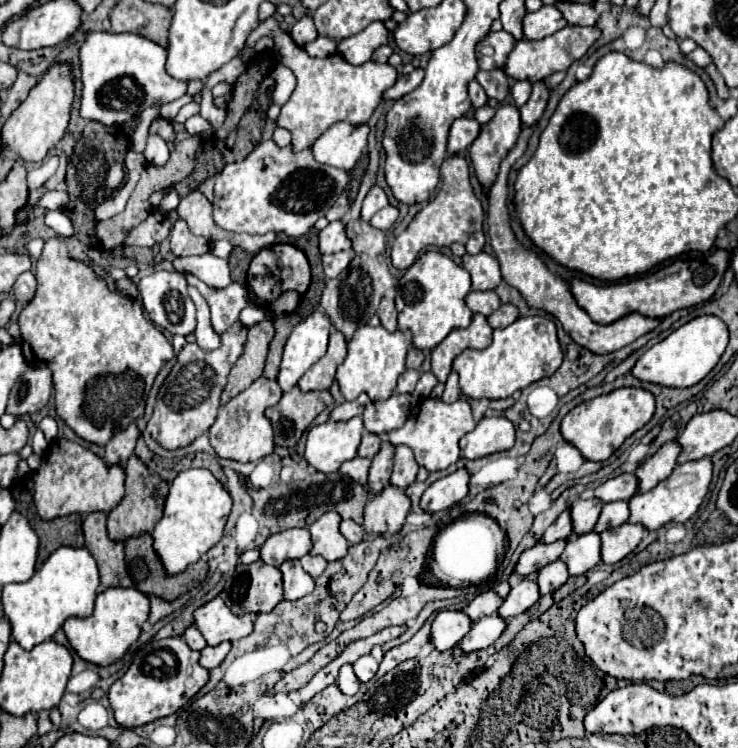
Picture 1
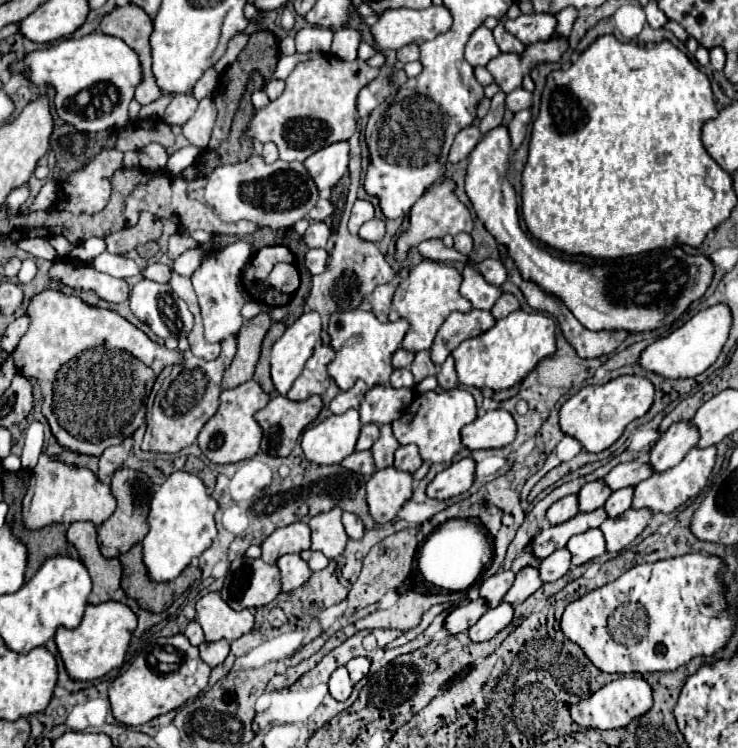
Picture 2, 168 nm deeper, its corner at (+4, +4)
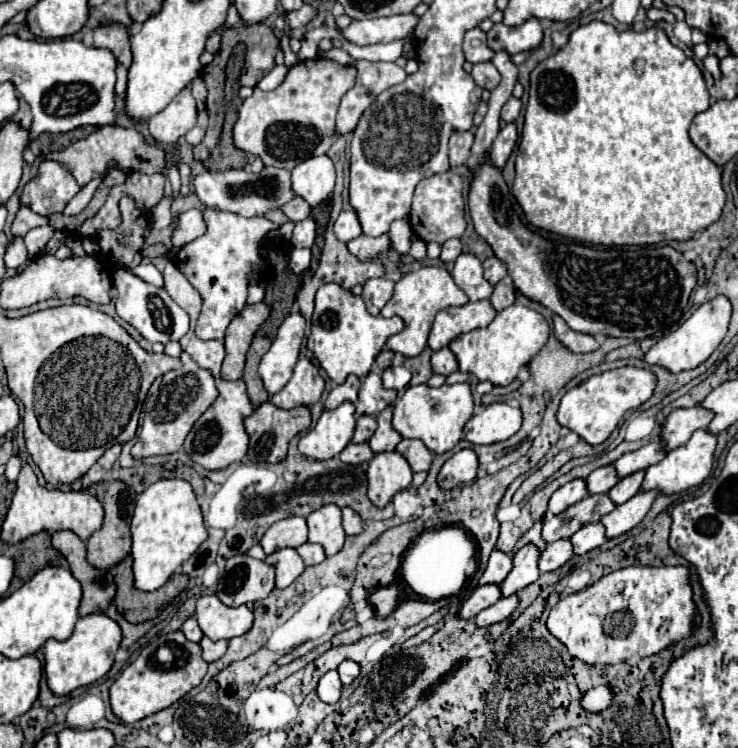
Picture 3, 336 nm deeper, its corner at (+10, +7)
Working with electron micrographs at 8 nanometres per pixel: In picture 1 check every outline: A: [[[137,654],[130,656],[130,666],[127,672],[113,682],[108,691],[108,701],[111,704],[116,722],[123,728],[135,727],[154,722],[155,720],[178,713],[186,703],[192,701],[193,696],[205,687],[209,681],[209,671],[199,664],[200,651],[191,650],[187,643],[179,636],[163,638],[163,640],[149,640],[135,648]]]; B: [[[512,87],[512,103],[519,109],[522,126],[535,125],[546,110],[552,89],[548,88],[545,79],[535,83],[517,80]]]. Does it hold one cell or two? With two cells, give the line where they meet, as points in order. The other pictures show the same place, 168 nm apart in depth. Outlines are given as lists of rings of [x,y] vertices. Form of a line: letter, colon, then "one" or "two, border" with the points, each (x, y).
A: one
B: two, border (532, 83), (528, 100), (520, 109)

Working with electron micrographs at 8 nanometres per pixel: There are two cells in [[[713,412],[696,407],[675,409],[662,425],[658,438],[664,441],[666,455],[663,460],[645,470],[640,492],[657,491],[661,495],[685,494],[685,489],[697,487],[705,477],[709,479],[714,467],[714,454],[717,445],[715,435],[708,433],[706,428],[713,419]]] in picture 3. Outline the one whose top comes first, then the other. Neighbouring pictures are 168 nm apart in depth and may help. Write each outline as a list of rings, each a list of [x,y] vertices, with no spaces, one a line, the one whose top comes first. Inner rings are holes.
[[[696,407],[675,409],[662,425],[663,429],[658,432],[658,438],[664,441],[664,450],[670,453],[677,447],[687,444],[697,429],[706,429],[713,419],[713,412]]]
[[[697,429],[689,438],[687,444],[677,447],[670,453],[666,453],[663,460],[651,465],[645,470],[645,476],[640,487],[640,492],[657,491],[661,495],[685,494],[685,489],[697,487],[705,477],[709,479],[714,467],[714,454],[717,445],[715,435],[708,433],[706,429]]]

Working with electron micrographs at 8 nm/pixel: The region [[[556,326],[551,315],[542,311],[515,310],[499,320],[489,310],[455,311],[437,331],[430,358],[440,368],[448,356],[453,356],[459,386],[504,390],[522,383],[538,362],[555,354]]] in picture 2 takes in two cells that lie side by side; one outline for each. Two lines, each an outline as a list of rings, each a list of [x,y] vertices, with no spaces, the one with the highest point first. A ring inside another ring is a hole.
[[[473,308],[470,312],[452,312],[443,321],[430,348],[431,361],[439,367],[461,342],[487,332],[496,324],[489,310]]]
[[[520,309],[496,320],[496,324],[487,332],[461,342],[451,352],[459,386],[488,387],[497,391],[522,383],[538,362],[555,354],[556,326],[551,315],[542,311],[524,312]]]

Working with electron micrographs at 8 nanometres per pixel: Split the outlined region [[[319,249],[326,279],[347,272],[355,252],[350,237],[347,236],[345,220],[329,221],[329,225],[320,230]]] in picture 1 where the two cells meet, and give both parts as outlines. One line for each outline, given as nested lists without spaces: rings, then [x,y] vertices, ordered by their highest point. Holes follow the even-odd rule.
[[[345,220],[329,221],[319,232],[319,249],[322,255],[352,249],[352,242],[347,236]]]
[[[352,249],[322,255],[323,273],[326,279],[336,278],[339,274],[347,272],[354,256],[355,252]]]

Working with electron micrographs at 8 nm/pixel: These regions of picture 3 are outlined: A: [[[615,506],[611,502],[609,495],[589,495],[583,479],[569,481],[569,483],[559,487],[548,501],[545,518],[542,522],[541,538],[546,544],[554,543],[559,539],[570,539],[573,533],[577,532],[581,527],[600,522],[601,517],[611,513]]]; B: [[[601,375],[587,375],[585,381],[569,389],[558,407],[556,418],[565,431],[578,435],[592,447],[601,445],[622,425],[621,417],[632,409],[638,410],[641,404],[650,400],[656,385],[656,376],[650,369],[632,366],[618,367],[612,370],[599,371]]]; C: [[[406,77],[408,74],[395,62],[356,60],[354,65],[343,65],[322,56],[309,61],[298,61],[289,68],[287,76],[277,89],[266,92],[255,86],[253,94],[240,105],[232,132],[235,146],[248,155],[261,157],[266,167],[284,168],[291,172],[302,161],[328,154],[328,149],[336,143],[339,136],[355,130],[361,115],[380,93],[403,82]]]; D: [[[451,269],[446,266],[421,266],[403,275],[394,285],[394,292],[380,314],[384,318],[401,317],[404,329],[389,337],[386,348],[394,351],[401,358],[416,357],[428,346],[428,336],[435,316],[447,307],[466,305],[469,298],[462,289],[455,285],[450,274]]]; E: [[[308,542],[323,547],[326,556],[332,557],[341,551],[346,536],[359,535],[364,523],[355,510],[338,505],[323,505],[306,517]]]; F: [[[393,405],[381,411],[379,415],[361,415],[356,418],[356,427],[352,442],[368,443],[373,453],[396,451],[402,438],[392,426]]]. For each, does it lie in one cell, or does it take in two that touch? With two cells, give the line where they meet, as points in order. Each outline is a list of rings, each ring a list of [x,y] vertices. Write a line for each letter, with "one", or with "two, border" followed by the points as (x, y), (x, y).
A: two, border (587, 493), (583, 498), (561, 512), (545, 517)
B: one
C: two, border (353, 66), (356, 68), (355, 80), (340, 98), (335, 115), (336, 130), (340, 135)
D: one
E: two, border (342, 508), (341, 525), (346, 535)
F: two, border (376, 416), (376, 427), (368, 442)

